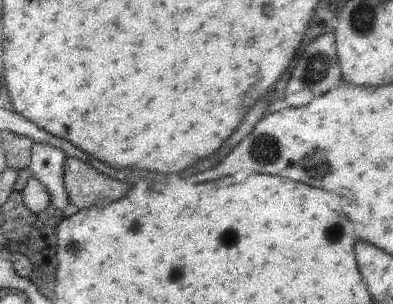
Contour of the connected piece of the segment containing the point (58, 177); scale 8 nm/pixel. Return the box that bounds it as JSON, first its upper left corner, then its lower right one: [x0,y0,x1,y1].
[28,143,70,212]

